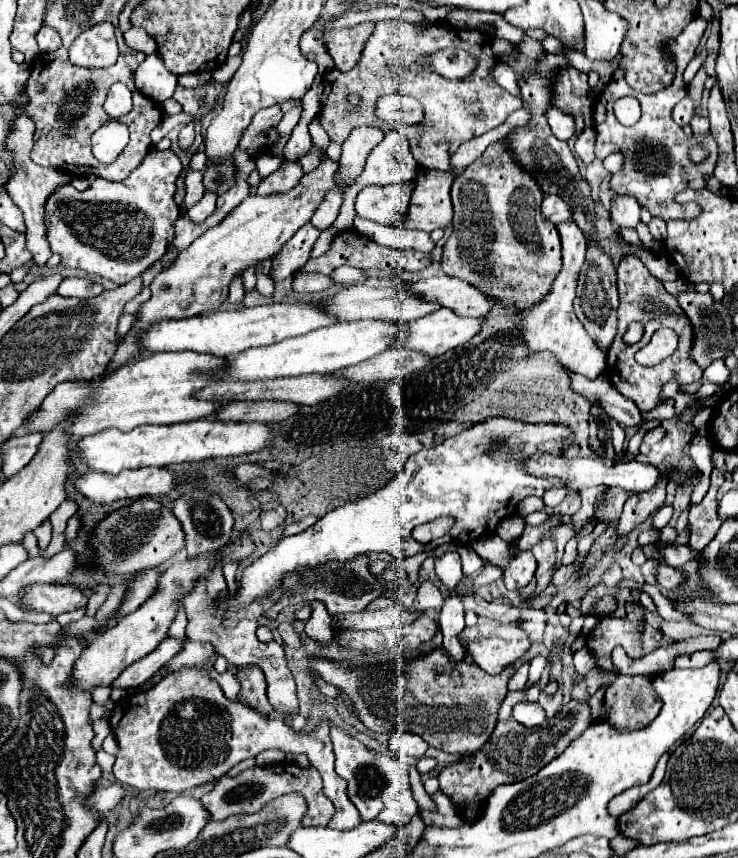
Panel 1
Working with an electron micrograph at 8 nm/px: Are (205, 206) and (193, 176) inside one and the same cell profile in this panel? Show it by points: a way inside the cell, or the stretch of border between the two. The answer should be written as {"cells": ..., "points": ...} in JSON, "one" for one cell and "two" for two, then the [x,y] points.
{"cells":"two","points":[[187,214],[188,209],[191,209],[191,206],[196,205],[196,203],[205,195],[205,192]]}

